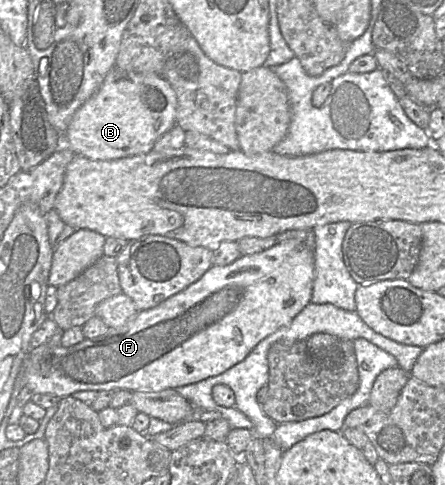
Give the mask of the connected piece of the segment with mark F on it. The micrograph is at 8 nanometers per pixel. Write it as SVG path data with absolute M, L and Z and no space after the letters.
M288 240L270 247L262 252L252 255L240 256L229 265L212 265L205 274L196 282L189 285L181 292L169 297L154 308L141 310L129 320L125 325L118 328L109 328L108 332L102 336L87 339L84 338L78 344L70 347L56 346L50 347L46 343L32 348L23 360L21 367L22 384L30 388L34 394L50 394L58 398L63 398L77 391L101 391L101 390L129 390L129 391L161 391L164 389L176 389L177 387L197 383L209 377L217 376L237 363L243 361L252 349L264 338L273 334L280 328L288 325L298 315L302 309L310 303L313 282L315 276L314 252L307 245L300 241Z

